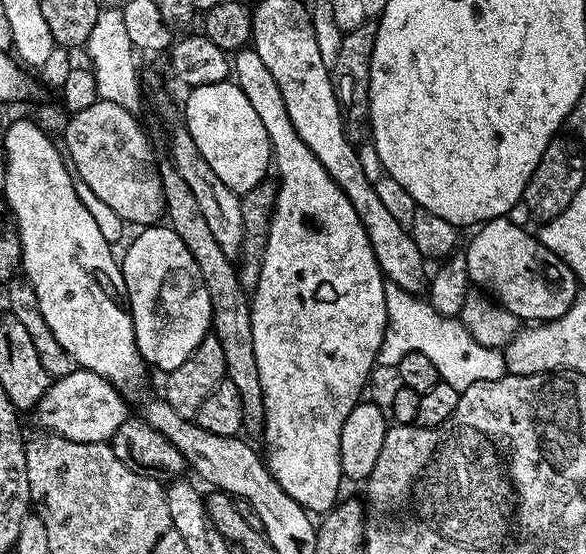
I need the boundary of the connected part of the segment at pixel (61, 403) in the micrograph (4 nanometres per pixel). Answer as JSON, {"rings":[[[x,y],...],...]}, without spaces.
{"rings":[[[77,370],[68,376],[59,377],[51,383],[47,394],[40,399],[34,415],[43,431],[87,444],[102,444],[111,441],[112,435],[124,422],[130,419],[125,393],[93,372]]]}

